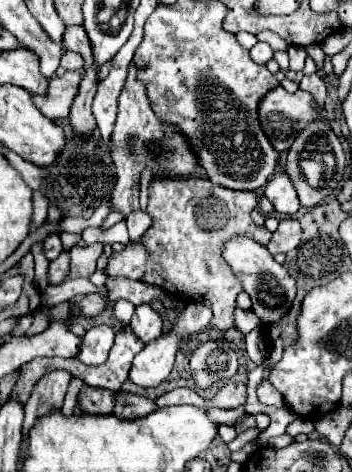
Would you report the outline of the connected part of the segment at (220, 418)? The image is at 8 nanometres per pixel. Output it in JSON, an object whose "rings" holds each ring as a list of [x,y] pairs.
{"rings":[[[243,407],[231,409],[231,411],[223,411],[223,409],[207,409],[207,415],[211,421],[215,421],[217,425],[229,425],[233,427],[237,423],[237,419],[243,415]]]}

